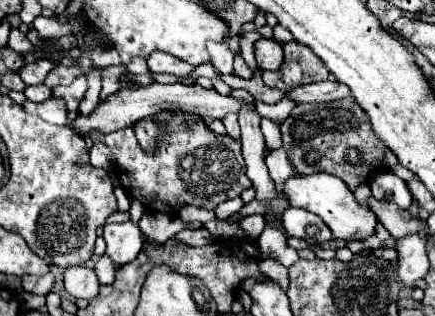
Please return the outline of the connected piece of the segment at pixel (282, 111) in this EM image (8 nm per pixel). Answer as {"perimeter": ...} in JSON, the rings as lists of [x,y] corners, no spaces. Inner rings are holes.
{"perimeter":[[[282,98],[282,100],[278,100],[276,104],[264,104],[264,102],[256,102],[256,104],[268,106],[268,118],[270,118],[272,122],[276,122],[276,124],[282,124],[284,118],[286,118],[286,116],[292,112],[292,108],[296,106],[296,102],[290,100],[290,98]]]}

